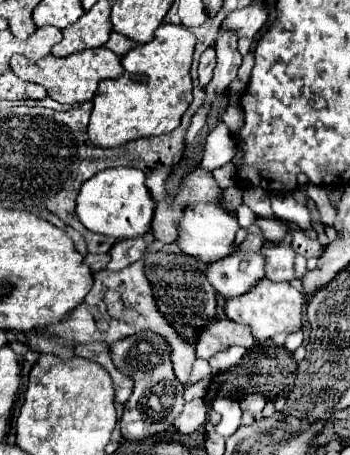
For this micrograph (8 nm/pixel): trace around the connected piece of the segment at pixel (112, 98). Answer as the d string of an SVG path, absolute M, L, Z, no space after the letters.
M161 25L153 41L131 49L123 59L123 77L105 79L93 97L89 137L99 147L119 147L139 137L171 133L191 103L191 57L195 35L181 25Z

